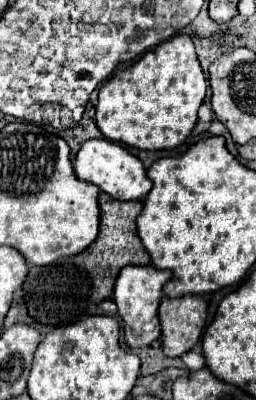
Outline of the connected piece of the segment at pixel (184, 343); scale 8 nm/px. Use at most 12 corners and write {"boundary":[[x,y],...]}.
{"boundary":[[202,296],[160,302],[164,354],[192,350],[204,332]]}

